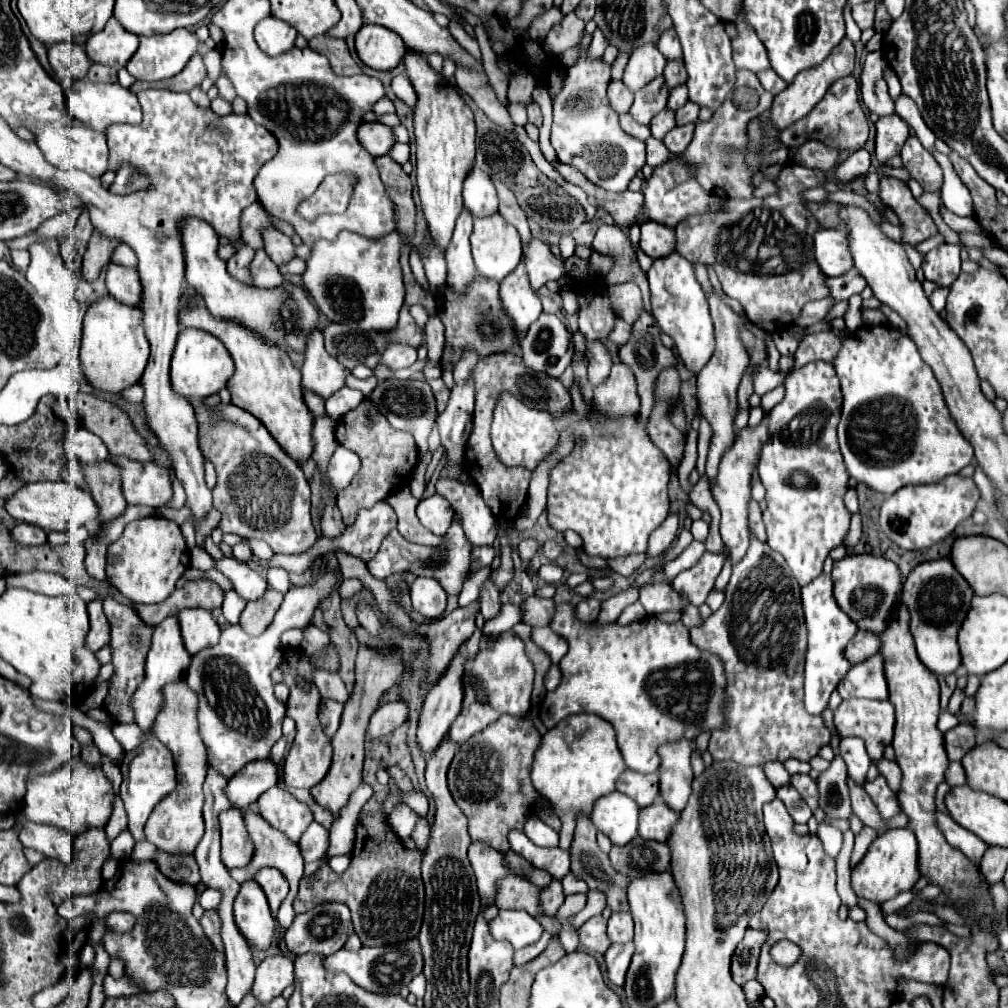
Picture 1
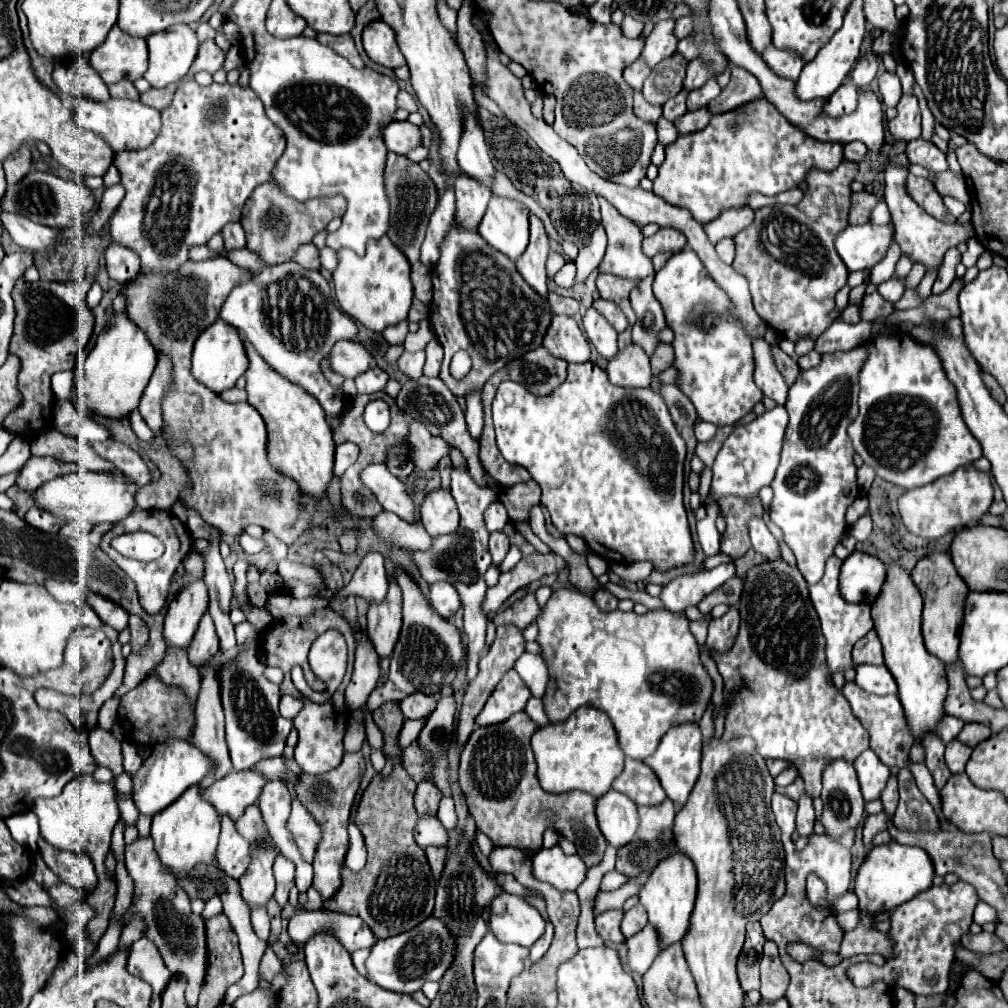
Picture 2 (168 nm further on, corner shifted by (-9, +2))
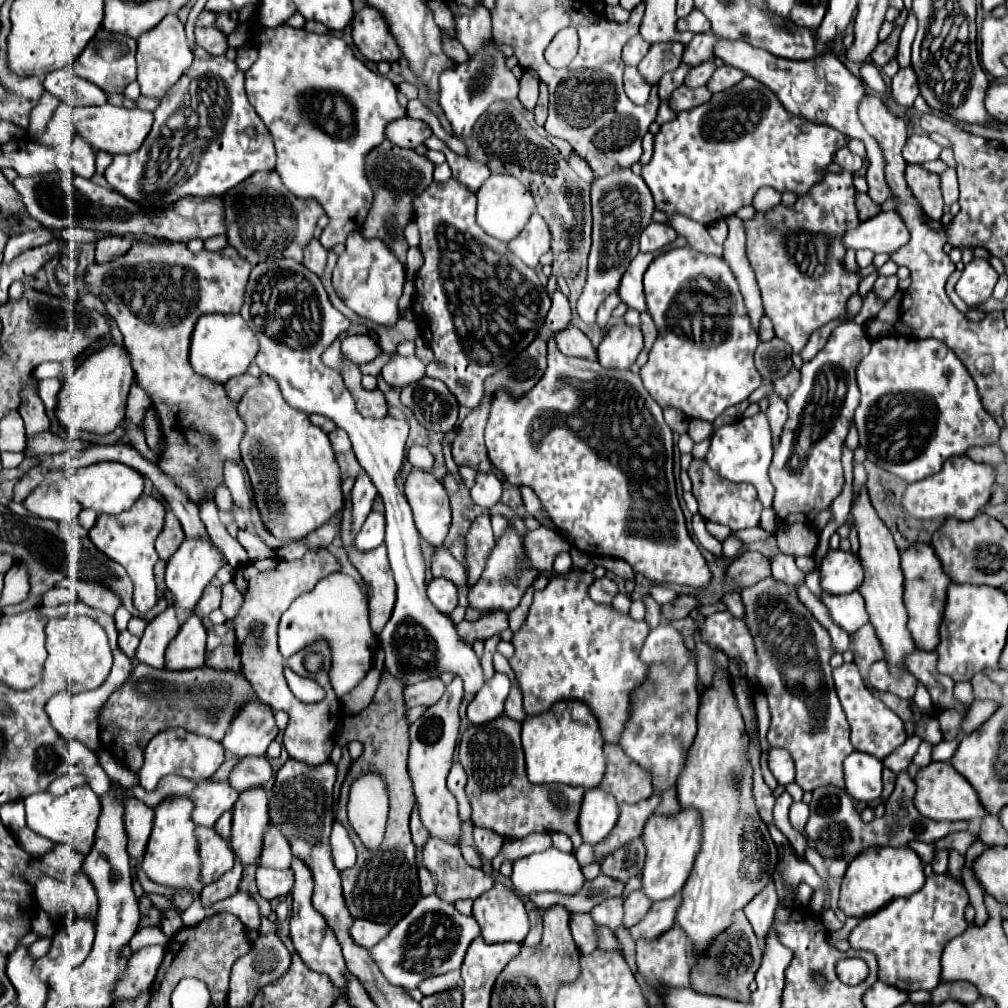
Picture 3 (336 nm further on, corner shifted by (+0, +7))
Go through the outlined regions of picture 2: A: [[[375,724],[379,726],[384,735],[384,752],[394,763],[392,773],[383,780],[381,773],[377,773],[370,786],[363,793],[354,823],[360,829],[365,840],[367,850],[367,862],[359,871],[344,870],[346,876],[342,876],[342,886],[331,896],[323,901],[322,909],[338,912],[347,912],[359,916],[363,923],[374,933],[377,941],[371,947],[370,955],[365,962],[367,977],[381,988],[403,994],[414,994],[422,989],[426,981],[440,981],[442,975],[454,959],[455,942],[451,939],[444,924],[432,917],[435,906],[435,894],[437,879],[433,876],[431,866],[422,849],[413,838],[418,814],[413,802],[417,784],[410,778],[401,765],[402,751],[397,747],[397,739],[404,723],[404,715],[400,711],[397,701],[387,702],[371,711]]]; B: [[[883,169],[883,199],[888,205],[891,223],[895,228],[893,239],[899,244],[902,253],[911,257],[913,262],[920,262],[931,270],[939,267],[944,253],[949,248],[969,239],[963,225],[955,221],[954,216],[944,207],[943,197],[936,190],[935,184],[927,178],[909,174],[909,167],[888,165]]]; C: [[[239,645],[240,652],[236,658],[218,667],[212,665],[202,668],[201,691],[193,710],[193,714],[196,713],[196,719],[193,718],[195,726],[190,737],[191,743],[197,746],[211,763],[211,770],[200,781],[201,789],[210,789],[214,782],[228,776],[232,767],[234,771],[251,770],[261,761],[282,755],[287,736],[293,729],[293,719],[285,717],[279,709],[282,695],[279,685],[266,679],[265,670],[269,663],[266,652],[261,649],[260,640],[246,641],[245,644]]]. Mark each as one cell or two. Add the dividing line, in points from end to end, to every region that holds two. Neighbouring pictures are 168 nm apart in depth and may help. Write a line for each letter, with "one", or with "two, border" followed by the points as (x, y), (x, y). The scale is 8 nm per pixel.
A: two, border (431, 917), (424, 919), (408, 931), (377, 940)
B: two, border (909, 174), (905, 180), (905, 191), (929, 215), (932, 215), (939, 221), (954, 222)
C: two, border (217, 667), (215, 678), (224, 715), (224, 738), (233, 766)

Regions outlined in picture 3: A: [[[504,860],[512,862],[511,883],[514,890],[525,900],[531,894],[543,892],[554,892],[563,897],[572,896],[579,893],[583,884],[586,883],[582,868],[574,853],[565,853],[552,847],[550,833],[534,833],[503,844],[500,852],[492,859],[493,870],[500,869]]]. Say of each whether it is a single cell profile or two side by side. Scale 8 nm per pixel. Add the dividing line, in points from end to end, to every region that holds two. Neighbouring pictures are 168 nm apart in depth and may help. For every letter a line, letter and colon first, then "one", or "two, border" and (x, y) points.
A: two, border (551, 847), (540, 852), (533, 852), (515, 858), (511, 861)

